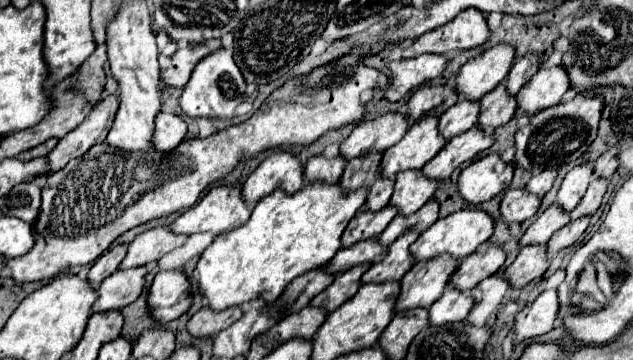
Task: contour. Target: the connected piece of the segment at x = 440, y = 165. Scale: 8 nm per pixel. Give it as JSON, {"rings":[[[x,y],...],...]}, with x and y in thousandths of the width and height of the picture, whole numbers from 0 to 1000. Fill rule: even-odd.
{"rings":[[[755,344],[733,372],[717,378],[698,422],[692,422],[673,461],[670,478],[679,494],[701,500],[708,494],[727,456],[746,444],[755,422],[771,417],[780,400],[780,372],[768,372]]]}

